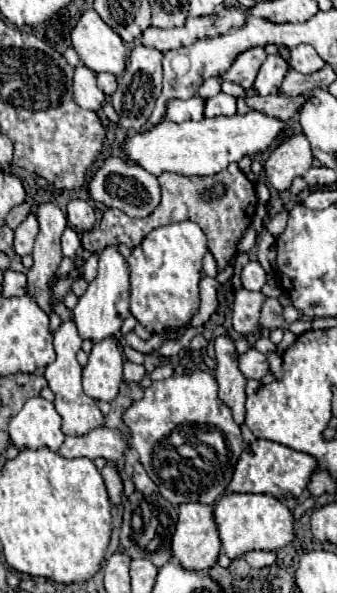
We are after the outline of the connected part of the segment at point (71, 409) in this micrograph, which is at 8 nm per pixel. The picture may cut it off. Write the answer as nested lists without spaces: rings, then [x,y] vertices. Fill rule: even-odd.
[[[75,321],[61,323],[61,327],[57,329],[57,333],[53,337],[53,347],[55,347],[57,359],[51,365],[47,365],[47,369],[45,369],[45,379],[49,383],[49,389],[55,393],[55,401],[53,401],[55,409],[63,419],[61,431],[65,435],[73,435],[73,437],[87,435],[91,429],[97,429],[103,425],[103,415],[97,409],[95,399],[87,397],[81,389],[81,365],[75,359],[77,351],[81,349],[81,343],[83,343],[83,339],[77,335]]]

